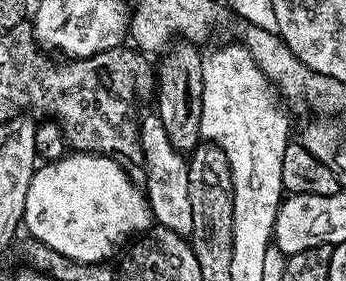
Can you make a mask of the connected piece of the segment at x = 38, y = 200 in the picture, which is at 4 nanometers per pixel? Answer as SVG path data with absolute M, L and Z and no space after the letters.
M68 153L55 163L43 163L31 178L29 193L25 197L22 226L25 231L27 227L34 242L49 245L49 249L57 249L57 253L73 261L107 263L153 226L150 201L144 188L140 184L138 187L127 175L130 175L128 168L104 155Z

